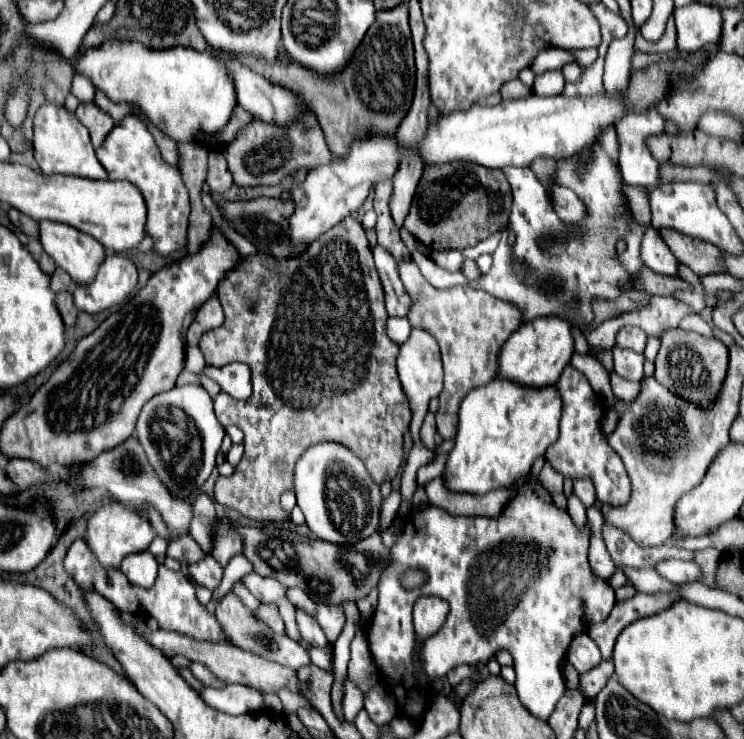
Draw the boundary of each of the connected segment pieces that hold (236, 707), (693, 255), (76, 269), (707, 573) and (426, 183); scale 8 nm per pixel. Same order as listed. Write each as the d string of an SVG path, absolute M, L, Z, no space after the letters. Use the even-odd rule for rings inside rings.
M224 686L224 688L204 688L200 696L212 706L228 714L252 714L264 710L264 694L250 686Z
M660 230L662 240L670 248L670 252L690 266L698 276L722 272L722 252L710 242L698 242L696 238L686 238L686 234L678 234L676 230Z
M42 220L40 242L76 284L92 282L98 272L98 262L106 258L106 248L100 242L94 242L88 234L60 222Z
M712 548L708 550L702 550L702 552L696 552L696 558L694 558L700 566L702 566L702 572L704 572L704 584L706 586L714 586L714 574L716 574L716 566L718 566L718 560L720 560L720 554Z
M452 162L446 166L426 166L424 174L420 178L418 190L414 194L414 200L410 204L410 212L406 216L404 228L420 240L430 252L432 250L450 250L450 248L468 248L480 242L482 238L490 236L492 232L498 232L506 228L508 216L512 206L512 194L510 184L506 182L506 176L502 170L486 170L484 166L472 164L472 162Z

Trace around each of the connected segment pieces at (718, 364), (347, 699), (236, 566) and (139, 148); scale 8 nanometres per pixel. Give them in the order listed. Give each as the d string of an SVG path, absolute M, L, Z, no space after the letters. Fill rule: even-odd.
M666 328L660 342L662 346L656 356L654 378L662 386L666 386L666 390L686 402L692 402L700 408L708 408L710 404L714 404L728 372L728 348L724 346L724 342L714 336L706 338L698 332L688 332L682 328Z
M346 680L346 696L344 696L342 706L344 706L344 716L348 722L354 722L356 714L362 710L362 706L364 706L362 700L364 700L362 694L352 686L350 680Z
M234 556L232 560L230 560L230 564L224 568L224 578L222 578L222 582L220 582L220 586L218 586L218 590L214 592L214 598L218 596L220 598L220 594L226 594L228 590L232 590L232 586L240 580L240 578L244 578L244 576L248 576L248 574L252 574L252 562L246 558L246 556Z
M126 116L108 136L106 142L96 150L100 164L106 168L110 180L128 180L138 186L142 196L146 198L146 236L154 240L154 252L160 256L168 256L172 252L184 250L188 246L188 216L190 216L190 198L188 188L178 172L178 168L170 166L162 160L158 146L136 116Z

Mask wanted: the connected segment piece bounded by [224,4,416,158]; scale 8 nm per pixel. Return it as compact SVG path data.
M400 4L386 12L376 12L376 24L372 24L366 32L350 64L344 68L344 72L334 76L322 78L294 62L288 62L284 66L280 58L276 60L276 64L266 66L262 60L256 58L244 58L228 52L224 56L238 58L244 66L266 76L270 82L302 94L306 106L318 118L318 124L334 158L346 158L350 146L358 138L366 138L370 134L394 134L402 118L408 114L410 102L414 98L416 70L414 46L408 26L408 4Z

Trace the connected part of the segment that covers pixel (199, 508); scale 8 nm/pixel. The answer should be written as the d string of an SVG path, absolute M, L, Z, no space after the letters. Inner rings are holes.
M202 492L196 496L194 502L194 522L192 522L192 538L204 548L206 554L210 554L210 542L212 542L212 528L216 524L216 506L214 500Z

